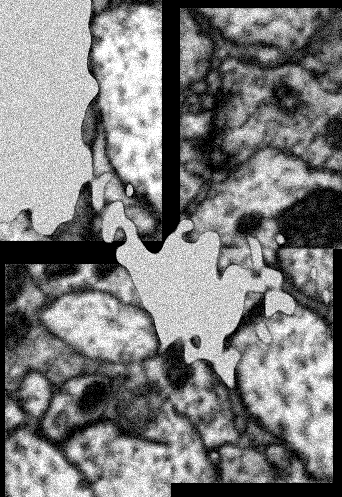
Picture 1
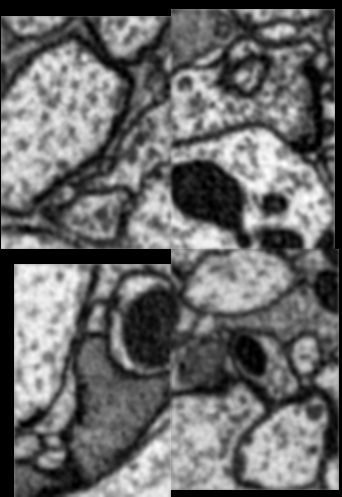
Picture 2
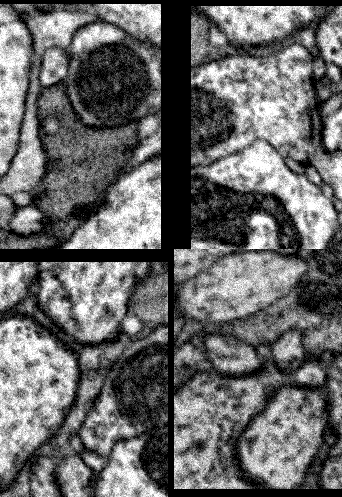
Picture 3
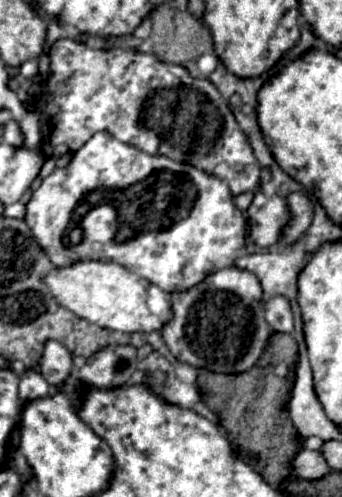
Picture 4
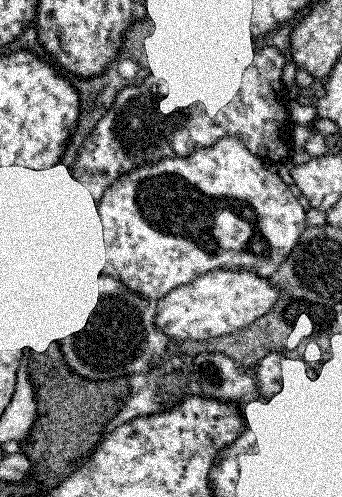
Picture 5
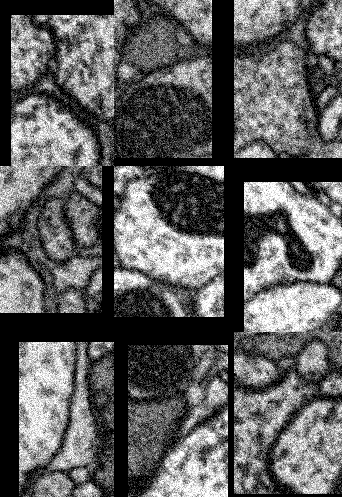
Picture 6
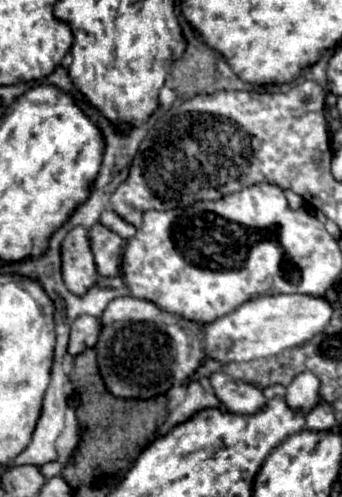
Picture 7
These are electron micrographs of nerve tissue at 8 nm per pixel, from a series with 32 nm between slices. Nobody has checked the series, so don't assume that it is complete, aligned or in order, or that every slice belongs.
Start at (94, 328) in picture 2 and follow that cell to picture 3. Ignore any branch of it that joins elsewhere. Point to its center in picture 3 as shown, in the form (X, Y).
(55, 62)

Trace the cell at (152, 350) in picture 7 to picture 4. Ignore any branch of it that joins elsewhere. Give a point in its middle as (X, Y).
(219, 326)

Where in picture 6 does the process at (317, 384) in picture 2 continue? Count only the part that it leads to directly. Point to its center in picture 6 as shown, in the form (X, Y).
(336, 384)

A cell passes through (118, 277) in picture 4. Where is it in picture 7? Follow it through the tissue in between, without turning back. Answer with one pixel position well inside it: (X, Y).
(265, 327)

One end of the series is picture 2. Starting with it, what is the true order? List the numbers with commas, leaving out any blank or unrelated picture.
2, 1, 5, 4, 3, 6, 7

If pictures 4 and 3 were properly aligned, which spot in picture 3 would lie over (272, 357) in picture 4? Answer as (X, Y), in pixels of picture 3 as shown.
(59, 112)

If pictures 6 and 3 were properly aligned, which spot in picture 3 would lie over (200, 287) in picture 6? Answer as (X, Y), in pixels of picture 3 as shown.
(190, 280)

